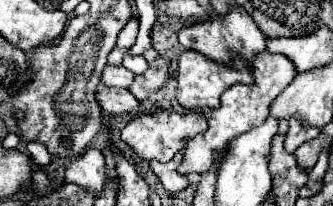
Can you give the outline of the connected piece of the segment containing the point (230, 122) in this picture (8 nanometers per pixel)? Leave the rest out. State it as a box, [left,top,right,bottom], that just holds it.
[182,51,296,175]

